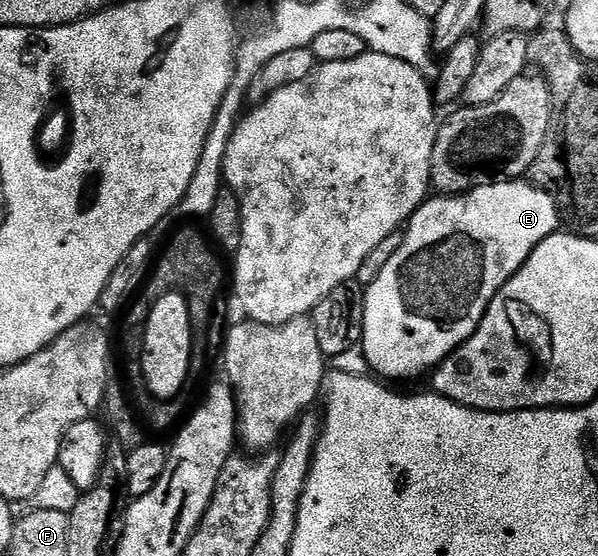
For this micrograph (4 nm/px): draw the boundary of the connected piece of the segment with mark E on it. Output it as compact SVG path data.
M493 180L467 194L429 197L408 219L402 248L390 256L386 268L378 272L378 280L365 289L365 360L384 380L416 378L435 370L475 332L496 293L520 271L534 248L561 226L556 201L528 180Z

